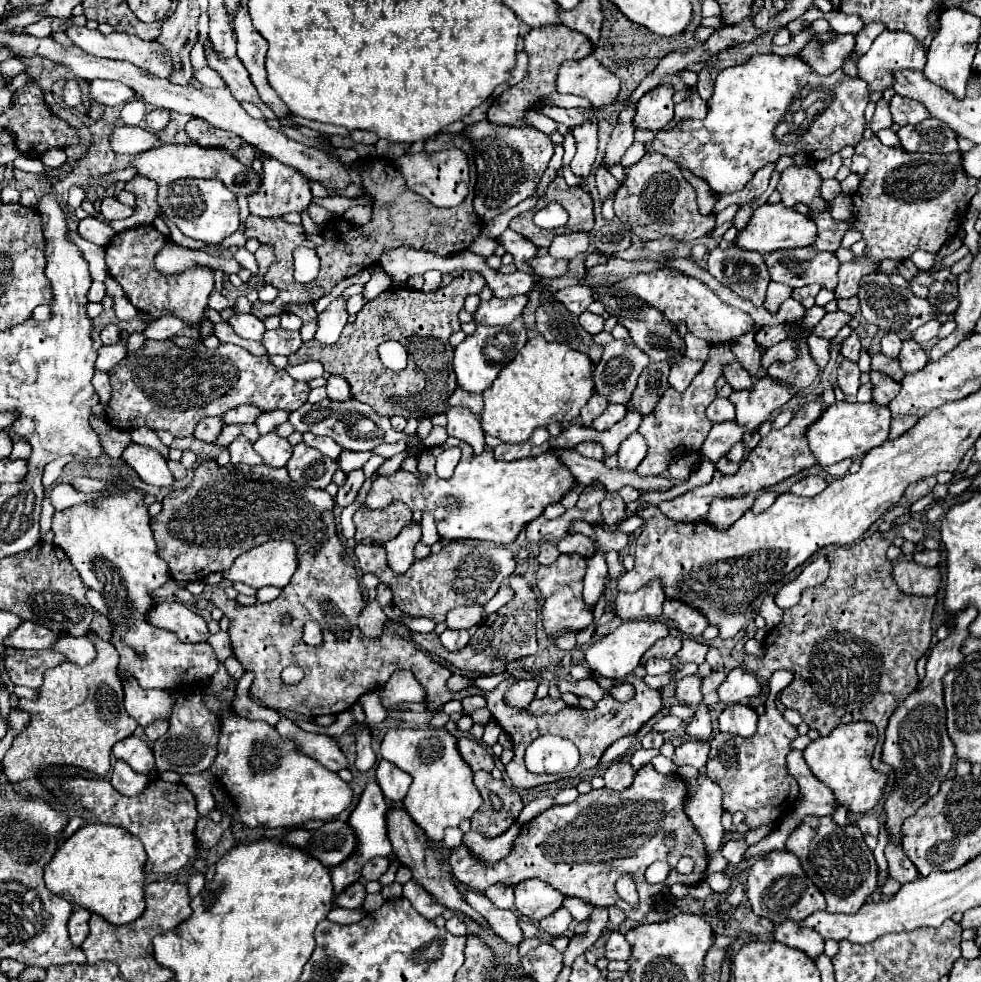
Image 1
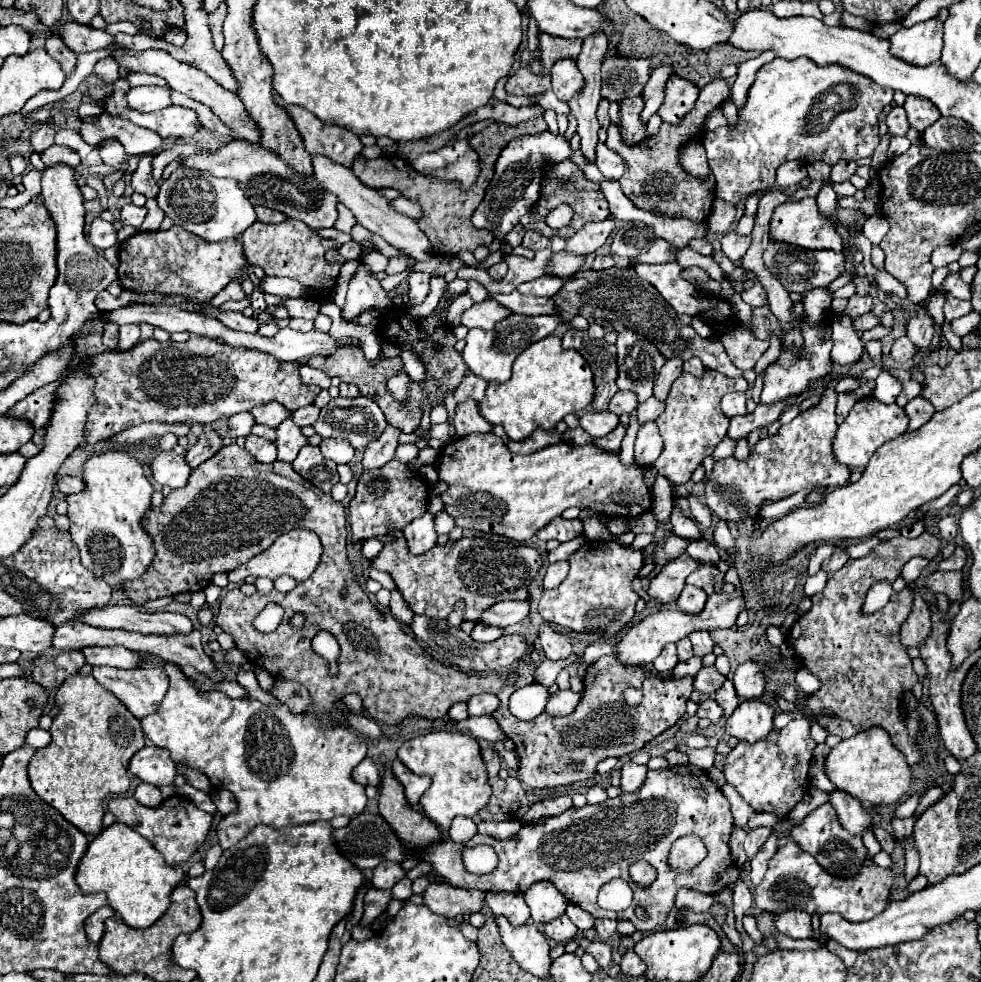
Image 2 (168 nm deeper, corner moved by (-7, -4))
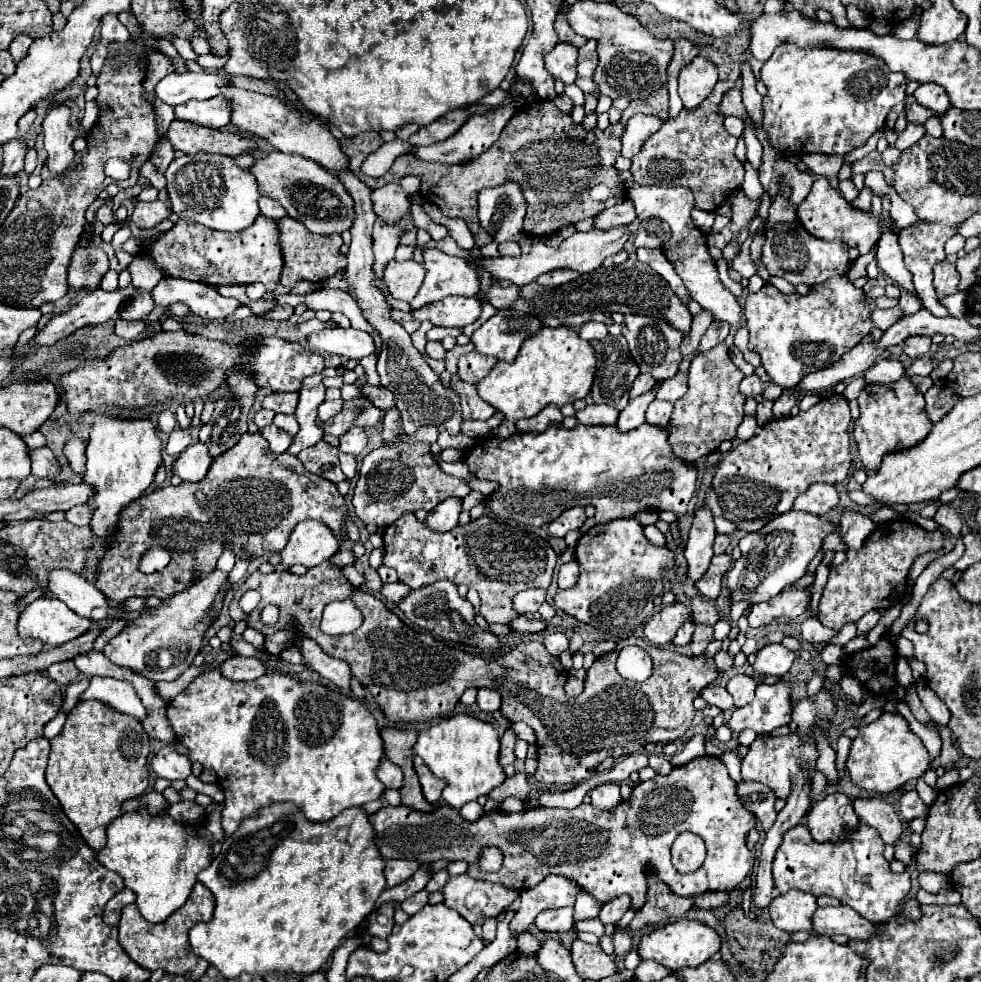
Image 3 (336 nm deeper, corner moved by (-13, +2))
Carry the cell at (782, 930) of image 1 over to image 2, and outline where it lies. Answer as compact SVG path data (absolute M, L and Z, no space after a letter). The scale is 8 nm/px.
M788 909L774 917L774 927L792 939L808 939L812 935L810 915L798 909Z

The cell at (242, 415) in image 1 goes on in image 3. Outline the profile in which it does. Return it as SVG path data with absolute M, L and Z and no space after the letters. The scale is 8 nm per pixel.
M270 393L264 397L262 401L262 407L264 409L270 409L274 413L294 413L294 407L298 403L298 393Z

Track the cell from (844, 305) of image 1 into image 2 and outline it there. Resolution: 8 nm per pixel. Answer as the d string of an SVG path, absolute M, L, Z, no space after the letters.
M854 295L854 297L850 297L848 307L844 309L844 315L848 315L850 319L856 319L868 311L872 311L872 297L870 295L866 295L866 297Z

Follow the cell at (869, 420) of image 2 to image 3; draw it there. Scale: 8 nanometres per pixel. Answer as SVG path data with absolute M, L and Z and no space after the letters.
M906 377L890 385L866 385L858 397L858 403L860 403L860 417L854 421L852 435L858 445L858 453L864 467L872 471L880 467L882 457L886 453L912 447L914 443L924 439L932 427L924 411L924 397Z

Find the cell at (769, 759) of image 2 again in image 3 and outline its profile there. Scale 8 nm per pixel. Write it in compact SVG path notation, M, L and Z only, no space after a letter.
M798 731L788 733L786 737L774 735L758 735L754 743L748 747L748 753L742 757L742 779L744 781L758 781L774 791L778 799L788 799L792 791L792 777L800 771L808 771L810 775L816 773L816 759L818 751L814 741L802 741Z

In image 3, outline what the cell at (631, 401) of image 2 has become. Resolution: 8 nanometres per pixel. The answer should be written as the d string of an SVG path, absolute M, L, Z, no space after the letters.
M640 373L640 375L636 377L636 381L634 381L632 389L630 389L630 397L636 397L636 395L644 395L644 393L648 393L648 391L652 389L652 385L654 385L654 383L656 383L656 381L654 381L650 375Z

